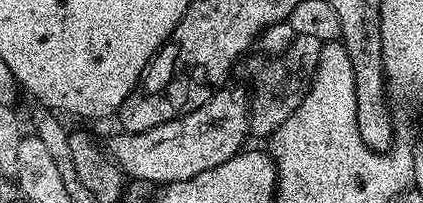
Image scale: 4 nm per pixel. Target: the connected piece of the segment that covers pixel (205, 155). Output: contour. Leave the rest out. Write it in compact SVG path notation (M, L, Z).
M227 84L191 114L173 118L144 132L118 135L108 145L108 153L118 163L123 175L142 182L183 182L208 168L216 168L232 156L242 153L250 133L250 98L238 86Z

